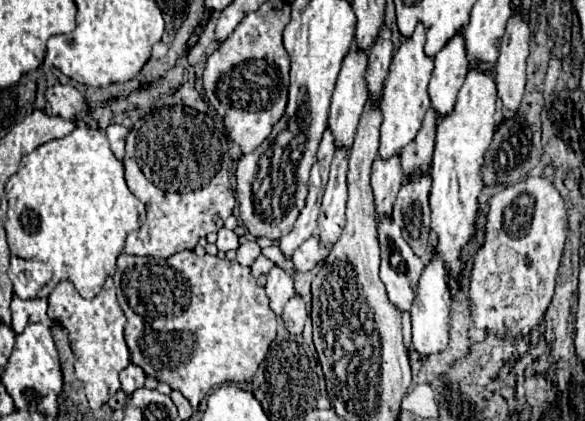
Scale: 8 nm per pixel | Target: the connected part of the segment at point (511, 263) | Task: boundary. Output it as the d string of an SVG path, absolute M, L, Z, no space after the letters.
M529 176L521 180L519 184L507 186L501 192L497 192L491 198L491 210L489 210L487 226L485 226L485 244L477 252L475 264L471 270L469 298L473 302L471 314L475 320L475 326L503 338L513 338L513 336L531 332L543 320L543 314L551 302L557 268L563 256L565 238L567 238L565 202L549 180L541 176Z

